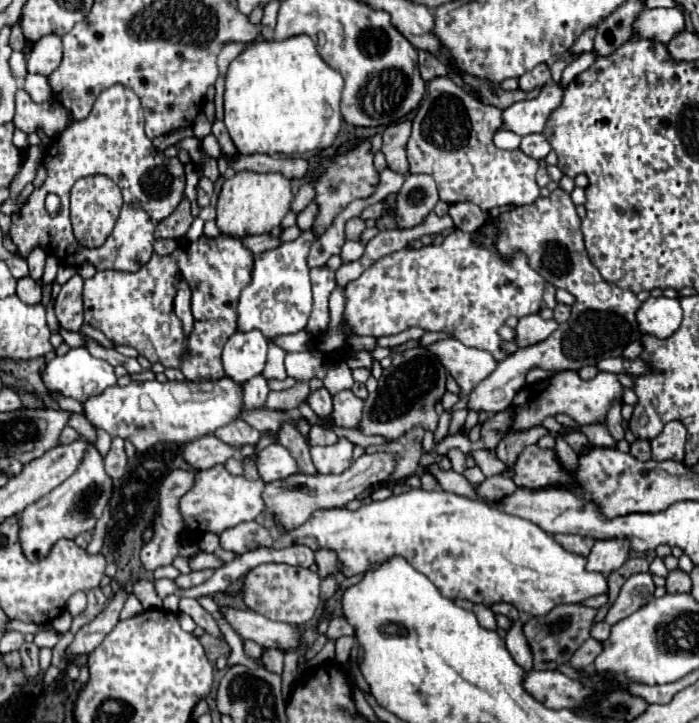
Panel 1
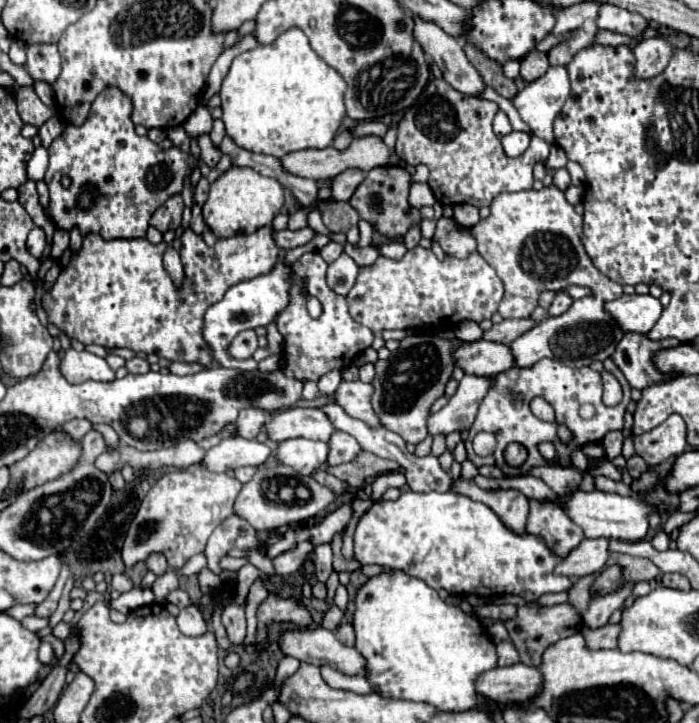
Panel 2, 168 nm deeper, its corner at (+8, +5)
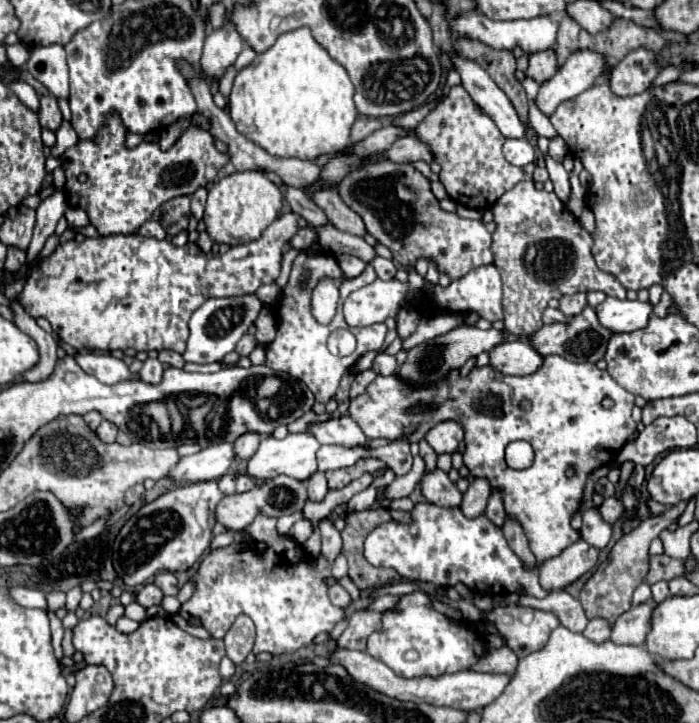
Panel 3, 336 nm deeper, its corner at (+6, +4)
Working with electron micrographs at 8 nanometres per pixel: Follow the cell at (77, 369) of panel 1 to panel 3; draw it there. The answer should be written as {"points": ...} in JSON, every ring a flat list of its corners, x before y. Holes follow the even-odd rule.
{"points":[[81,352,75,356,77,364,91,376,99,378,103,384,119,384,123,380,137,380,139,374,133,374,123,360,117,360,107,354]]}

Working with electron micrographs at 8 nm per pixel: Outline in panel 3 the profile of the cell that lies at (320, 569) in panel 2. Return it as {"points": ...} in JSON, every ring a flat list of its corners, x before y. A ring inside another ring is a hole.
{"points":[[323,518,319,522,319,534,321,534,321,540,323,540,323,548,321,548,321,554,333,562,337,558,337,554,341,552,341,534,339,530,335,528,333,520,331,518]]}

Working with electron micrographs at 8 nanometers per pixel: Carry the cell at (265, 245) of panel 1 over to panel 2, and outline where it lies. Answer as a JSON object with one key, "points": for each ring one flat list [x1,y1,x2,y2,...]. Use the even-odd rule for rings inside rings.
{"points":[[305,227,305,229,299,229,299,231,289,231,289,229,273,231,273,239,275,239,277,247,283,249,283,251,293,249,297,245,305,245,313,235,315,235,315,231,311,227]]}

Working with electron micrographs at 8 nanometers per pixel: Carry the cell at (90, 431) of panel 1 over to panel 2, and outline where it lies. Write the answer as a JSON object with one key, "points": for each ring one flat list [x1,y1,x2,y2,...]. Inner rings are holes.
{"points":[[93,425,93,429,95,431,101,431,101,435,105,437,105,443,109,447,117,447,119,445,119,437,117,437,117,433,109,425]]}

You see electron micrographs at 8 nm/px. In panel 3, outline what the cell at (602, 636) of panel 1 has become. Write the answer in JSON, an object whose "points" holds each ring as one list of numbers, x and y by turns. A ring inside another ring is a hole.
{"points":[[643,582,643,584,635,590,635,594,633,594,633,606,639,606,639,604,649,602,649,600,651,600,651,586,649,586,647,582]]}

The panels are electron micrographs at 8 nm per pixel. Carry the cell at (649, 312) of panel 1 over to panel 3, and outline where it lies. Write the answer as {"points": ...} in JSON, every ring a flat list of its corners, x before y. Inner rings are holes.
{"points":[[607,298,599,306,595,306,595,314,599,322,611,332,635,332,647,326,649,314,653,306,649,302,631,302,619,298]]}

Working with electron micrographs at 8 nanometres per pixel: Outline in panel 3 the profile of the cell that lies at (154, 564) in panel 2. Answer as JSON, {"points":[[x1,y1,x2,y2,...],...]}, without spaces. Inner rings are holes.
{"points":[[159,572,155,576,155,584,161,588,161,592,165,596,177,596,179,588,177,588,177,578,171,572]]}

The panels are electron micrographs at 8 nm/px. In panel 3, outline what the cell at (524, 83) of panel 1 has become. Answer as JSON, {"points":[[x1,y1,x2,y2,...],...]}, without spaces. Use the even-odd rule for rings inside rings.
{"points":[[543,50,543,52,533,52,529,56,529,68,527,76,533,78,537,84,547,82,551,76,557,72,557,56,553,50]]}

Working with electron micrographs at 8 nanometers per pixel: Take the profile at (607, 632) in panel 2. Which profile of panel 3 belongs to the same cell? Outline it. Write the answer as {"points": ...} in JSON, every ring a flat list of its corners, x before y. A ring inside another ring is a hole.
{"points":[[653,602,633,606,627,610,623,616,617,618,613,632,611,632,611,642,615,644,643,644,647,638,647,632,651,630,651,612,655,610]]}

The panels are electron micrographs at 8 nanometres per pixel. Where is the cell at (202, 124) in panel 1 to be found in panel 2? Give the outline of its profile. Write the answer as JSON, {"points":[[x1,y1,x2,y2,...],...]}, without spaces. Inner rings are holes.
{"points":[[194,202,192,208,192,220,189,228,198,235,202,235,206,230,206,225,202,217,202,207]]}

